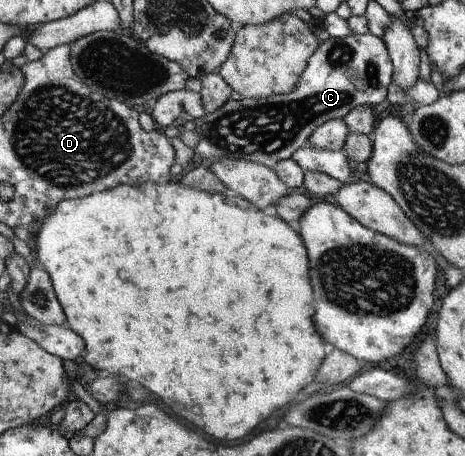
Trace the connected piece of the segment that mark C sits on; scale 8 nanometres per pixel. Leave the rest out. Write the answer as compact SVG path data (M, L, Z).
M370 32L366 35L329 38L321 42L320 47L309 57L305 71L299 75L297 87L291 93L269 95L269 97L230 99L219 109L206 114L196 126L203 136L195 150L195 161L208 164L219 161L222 157L239 158L266 165L272 170L279 161L292 157L293 152L305 145L311 134L326 121L344 118L354 107L375 105L387 99L389 85L392 83L393 63L381 37Z

